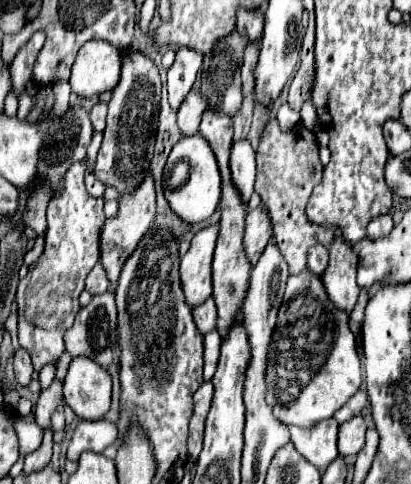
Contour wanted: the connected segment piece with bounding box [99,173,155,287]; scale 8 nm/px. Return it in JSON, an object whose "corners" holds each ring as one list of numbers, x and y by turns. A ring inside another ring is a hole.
{"corners":[[147,173,145,181,139,185,137,191,119,199,117,217,107,219,105,225,101,227,101,237,99,237,99,241,101,241,101,263,107,271,107,277,109,277,113,287,119,281,123,263,133,255,135,247,141,243,141,239,147,235,147,231,151,231,153,221,155,221,155,189,153,189,153,179]]}

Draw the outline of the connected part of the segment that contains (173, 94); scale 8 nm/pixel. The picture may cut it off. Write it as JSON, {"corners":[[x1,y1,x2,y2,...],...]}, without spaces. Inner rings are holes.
{"corners":[[179,47,175,63,167,71,167,91,169,91,169,105,177,111,181,101,191,91,197,71,203,64,203,53,191,47]]}

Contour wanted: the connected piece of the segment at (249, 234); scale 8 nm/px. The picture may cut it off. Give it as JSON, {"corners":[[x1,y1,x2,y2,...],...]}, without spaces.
{"corners":[[257,207,255,211,247,213,247,223,245,223,245,237,243,237,243,247,249,263,255,267,259,255,263,253,267,241,271,239,271,223,267,217,267,211,263,207]]}

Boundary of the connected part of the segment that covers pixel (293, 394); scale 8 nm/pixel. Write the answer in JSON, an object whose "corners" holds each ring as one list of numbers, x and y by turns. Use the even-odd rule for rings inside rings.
{"corners":[[311,273,311,289,307,291,305,287,303,291,289,291,279,307,275,335,271,339,271,359,267,359,267,403,271,403,273,415,281,423,311,425,331,419,333,413,357,393,359,385,361,365,355,351,355,335,349,329,349,315,331,307,331,299,327,299,327,291,323,291,321,277]]}

